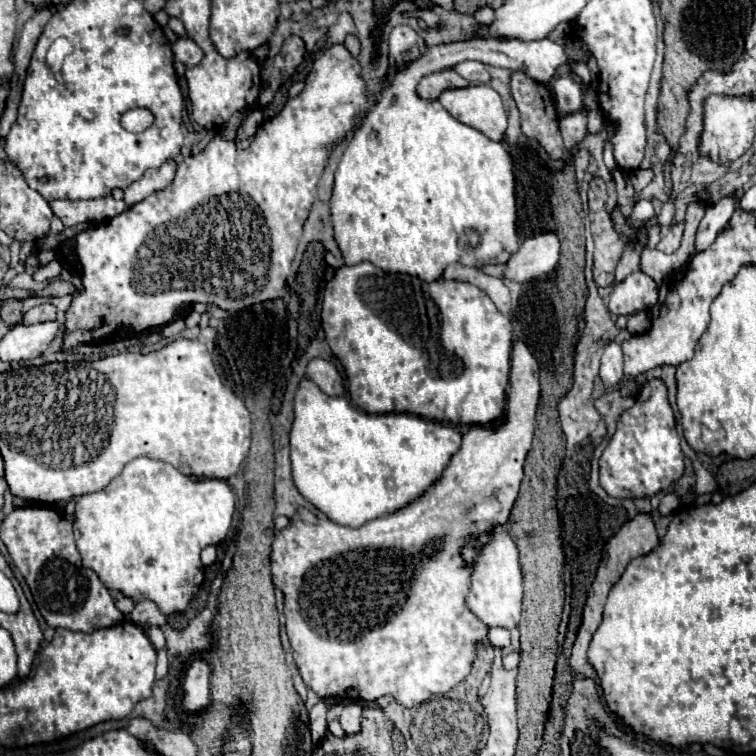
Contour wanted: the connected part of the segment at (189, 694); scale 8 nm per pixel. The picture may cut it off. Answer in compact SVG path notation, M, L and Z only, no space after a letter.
M194 658L184 676L182 710L186 714L198 714L212 704L210 680L212 680L210 662L204 658Z

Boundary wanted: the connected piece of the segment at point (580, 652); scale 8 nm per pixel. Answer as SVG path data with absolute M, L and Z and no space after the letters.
M636 514L630 522L626 522L618 532L616 536L612 536L612 540L608 540L608 544L604 546L604 552L602 552L602 560L600 560L600 566L598 566L598 572L596 572L596 580L592 582L592 588L588 590L588 600L584 604L584 612L582 612L582 624L578 628L578 636L576 636L576 642L574 642L574 648L572 648L572 656L570 656L570 666L572 666L572 672L580 678L596 678L596 672L594 668L590 666L588 658L586 658L586 652L588 652L588 644L590 644L590 638L592 634L596 632L596 628L600 626L600 620L602 620L602 610L604 610L604 604L606 604L606 596L610 592L610 588L614 586L614 582L622 576L622 572L626 570L628 562L636 556L642 556L646 552L650 552L652 548L658 546L658 534L656 534L656 526L654 526L654 520L650 514Z

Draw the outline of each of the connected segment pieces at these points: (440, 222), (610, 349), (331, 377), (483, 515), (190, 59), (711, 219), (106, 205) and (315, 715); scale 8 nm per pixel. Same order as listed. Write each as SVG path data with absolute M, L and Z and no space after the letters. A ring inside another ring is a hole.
M482 38L427 47L426 54L420 60L398 72L380 96L374 110L368 112L368 116L356 128L334 172L330 220L334 228L334 240L348 266L372 262L384 272L410 274L418 276L424 282L432 282L442 276L448 264L504 264L518 248L514 174L508 150L500 142L492 142L482 132L452 118L438 100L424 100L416 94L416 86L424 76L440 72L444 68L450 68L450 64L458 64L464 60L478 60L490 66L520 70L542 84L552 78L560 64L570 62L564 46L548 38L534 42ZM372 132L376 134L374 140L370 140Z
M610 342L602 354L600 380L608 388L616 386L622 380L622 348L616 342Z
M312 358L306 366L306 374L310 380L314 380L326 394L330 396L342 396L344 394L344 382L336 366L322 358Z
M516 342L512 348L512 372L510 372L510 392L508 392L508 404L504 418L492 422L492 426L476 424L462 436L460 450L452 456L440 478L424 492L420 498L412 500L412 504L400 508L400 512L392 512L388 516L380 516L376 520L366 522L360 528L348 528L338 526L328 518L318 518L306 508L298 508L298 512L290 518L290 524L280 530L272 544L272 580L274 586L284 592L284 616L286 616L286 632L294 650L294 662L300 670L300 676L306 686L310 686L320 698L340 698L344 702L372 702L382 696L392 696L398 704L406 708L414 708L416 704L428 702L430 698L438 694L446 694L456 684L460 684L472 668L472 662L476 660L476 646L478 644L490 644L488 640L488 626L472 614L464 600L470 590L470 568L460 558L460 548L474 538L480 538L482 542L488 540L490 528L494 524L508 522L510 510L514 506L514 500L518 496L518 488L524 476L524 456L528 454L534 438L534 426L536 426L536 408L540 398L540 382L538 382L538 362L530 354L528 346L522 342Z
M178 38L174 44L172 44L172 52L174 52L174 58L180 60L184 66L192 68L196 64L200 64L204 52L190 40L190 38Z
M726 196L716 204L708 204L706 216L702 218L698 234L696 234L696 252L710 248L710 244L716 240L716 236L726 228L728 220L736 208L738 208L738 200L734 196Z
M112 196L94 198L94 200L54 200L50 202L50 206L64 226L108 220L128 208L124 200L114 200Z
M320 700L320 702L310 710L310 730L312 730L314 748L318 748L320 740L324 738L324 732L326 732L326 702L328 702L328 700Z

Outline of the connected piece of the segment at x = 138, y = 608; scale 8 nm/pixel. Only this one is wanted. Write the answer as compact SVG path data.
M150 600L138 602L134 606L134 610L130 614L126 614L126 620L140 626L144 632L152 626L164 626L168 622L168 618L164 614L160 614L160 610L156 608L156 604L152 604Z

